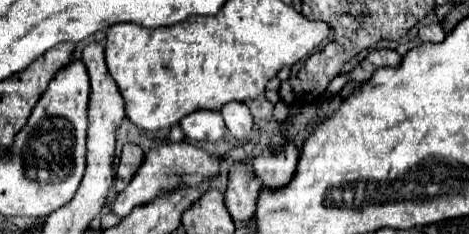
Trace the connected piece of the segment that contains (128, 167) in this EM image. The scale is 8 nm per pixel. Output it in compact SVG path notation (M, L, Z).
M127 143L123 147L123 153L121 153L121 161L119 161L119 167L117 167L117 179L115 179L115 191L121 191L129 185L131 177L135 175L135 171L141 167L143 163L143 151L139 145L135 143Z

